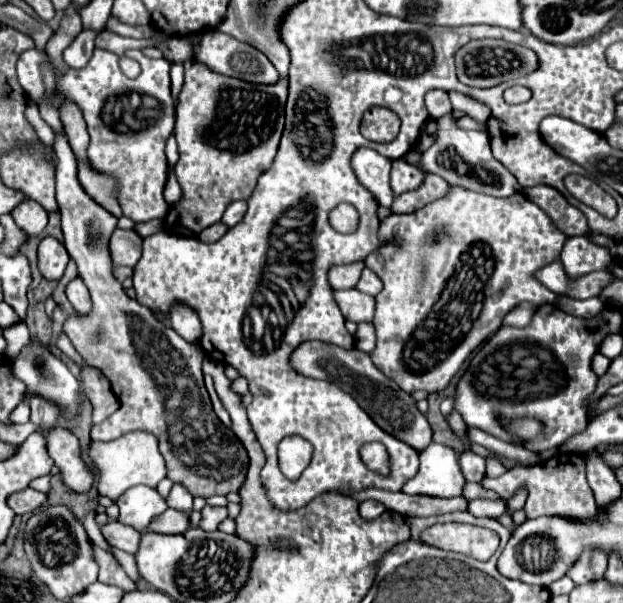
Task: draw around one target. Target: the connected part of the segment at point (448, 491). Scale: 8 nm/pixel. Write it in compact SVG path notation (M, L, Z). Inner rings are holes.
M430 442L420 452L420 470L402 490L406 494L426 494L452 498L462 494L464 476L458 468L458 454L444 444Z

